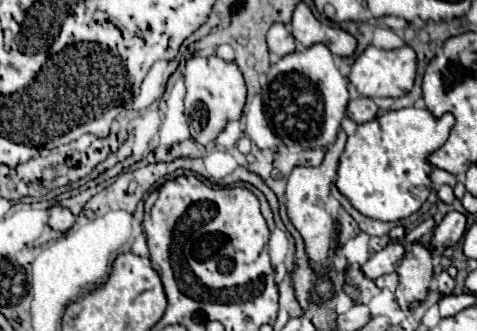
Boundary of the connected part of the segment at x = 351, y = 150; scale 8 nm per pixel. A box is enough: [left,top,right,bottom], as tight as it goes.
[336,107,454,221]

